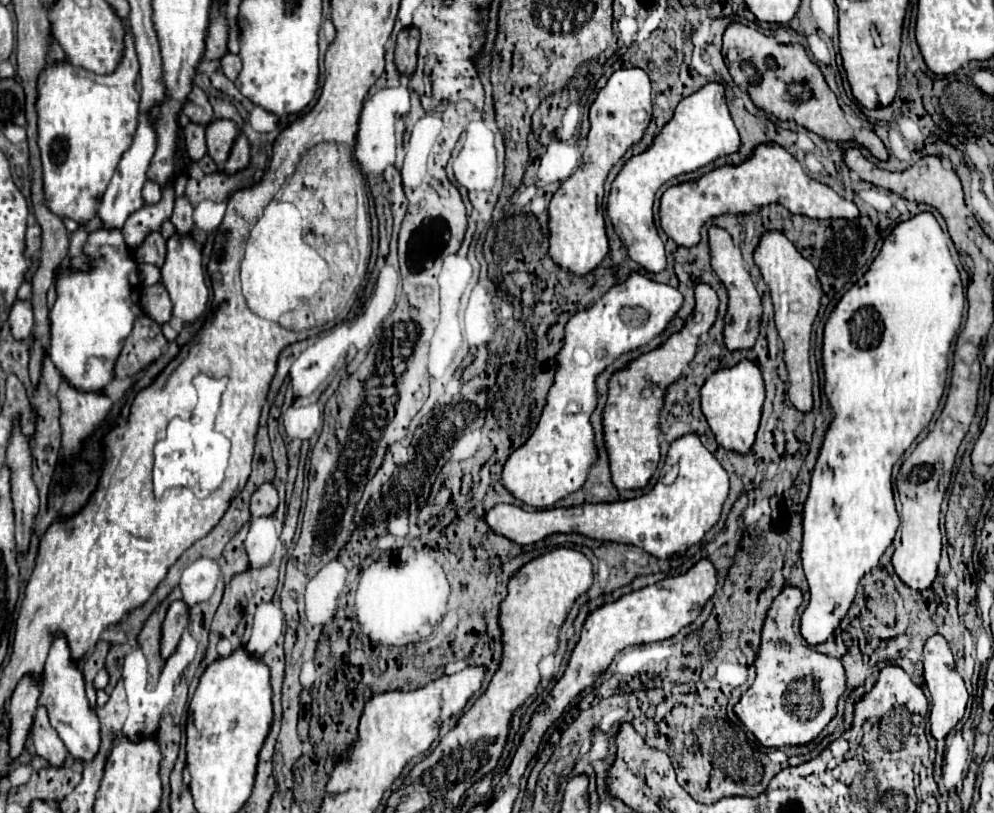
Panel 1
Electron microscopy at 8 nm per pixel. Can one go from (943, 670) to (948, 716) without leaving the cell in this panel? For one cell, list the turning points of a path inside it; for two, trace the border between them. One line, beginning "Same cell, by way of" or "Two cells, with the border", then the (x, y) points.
Same cell, by way of (944, 693)

